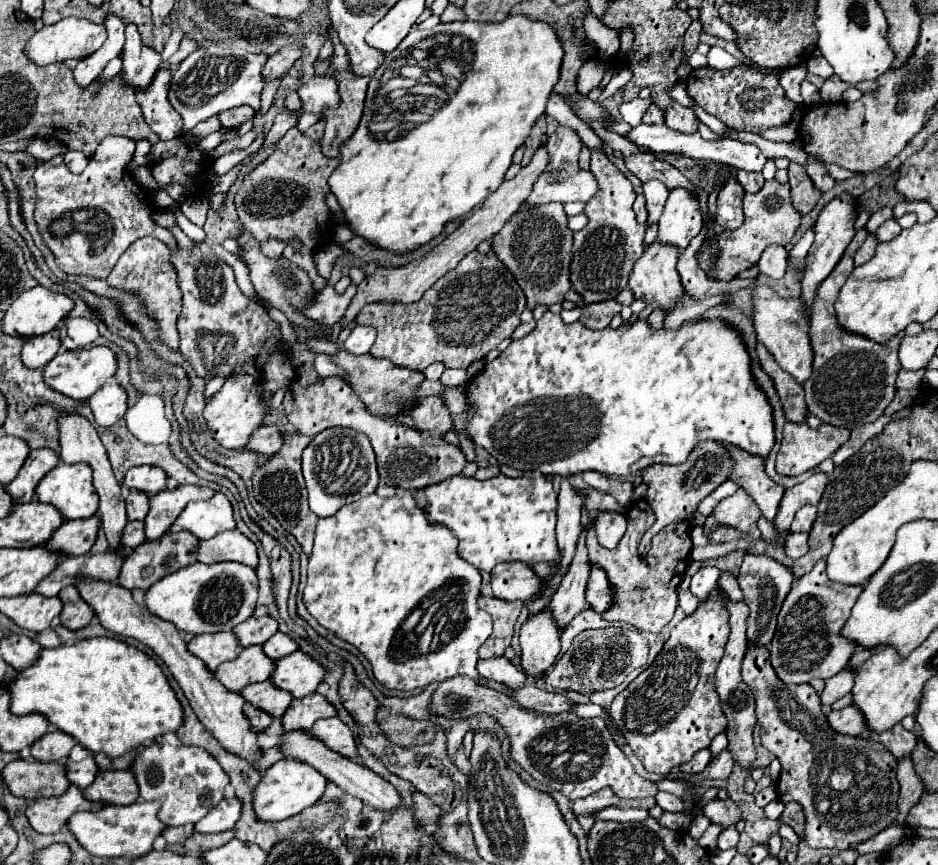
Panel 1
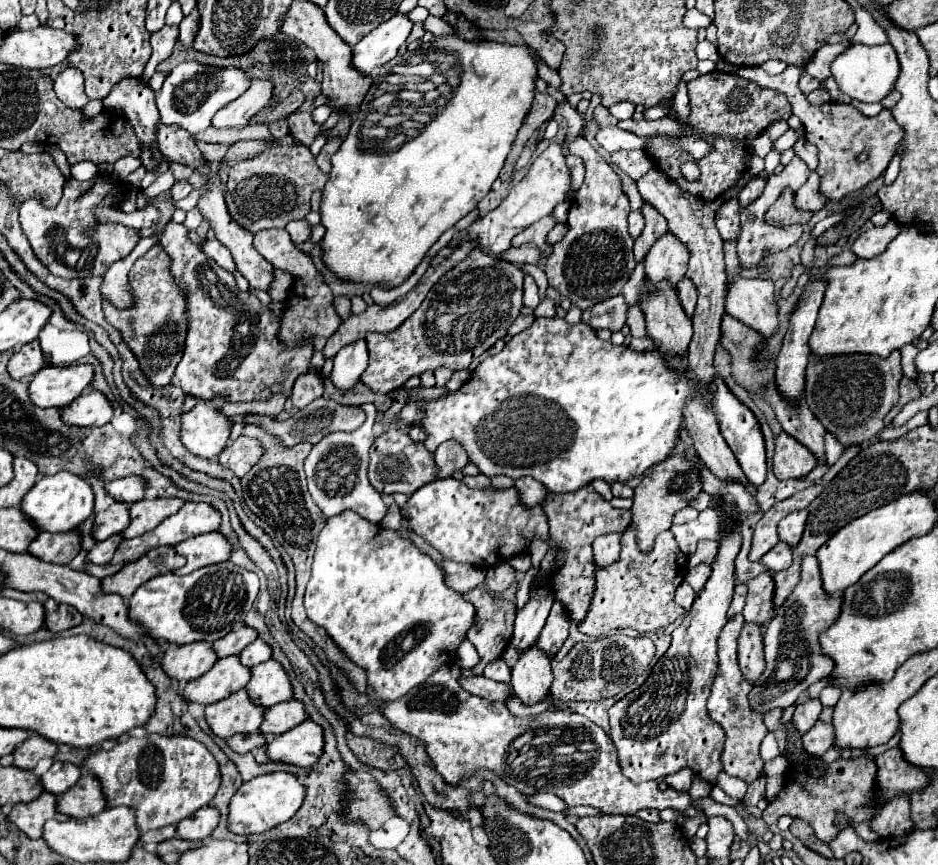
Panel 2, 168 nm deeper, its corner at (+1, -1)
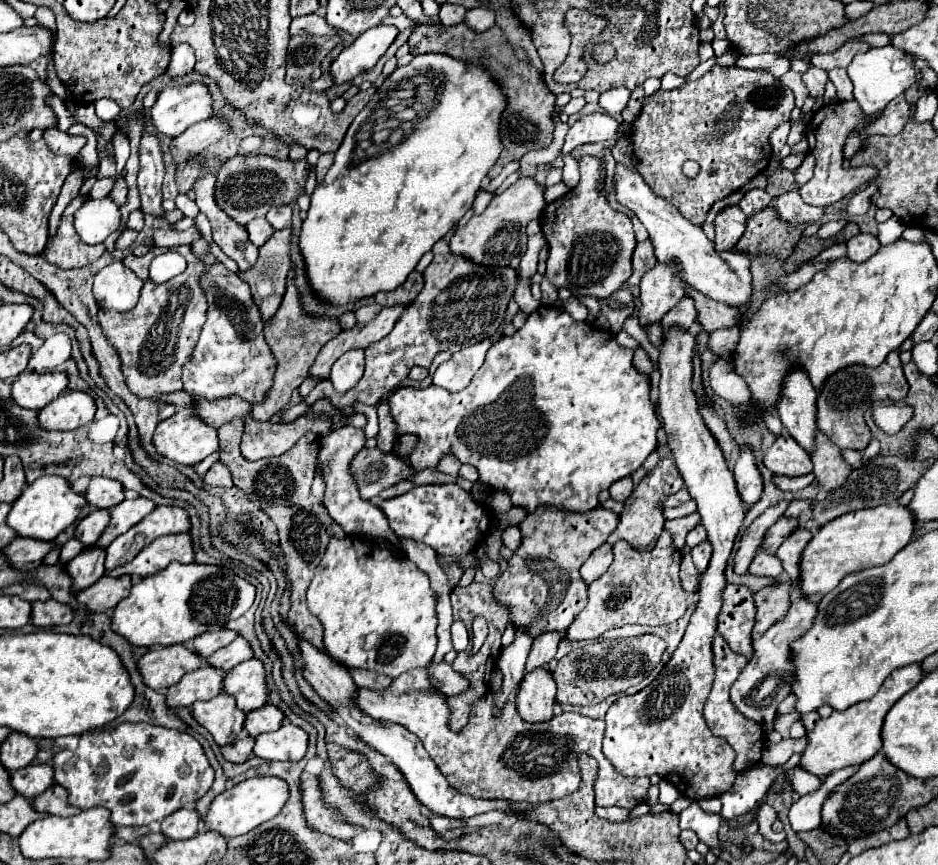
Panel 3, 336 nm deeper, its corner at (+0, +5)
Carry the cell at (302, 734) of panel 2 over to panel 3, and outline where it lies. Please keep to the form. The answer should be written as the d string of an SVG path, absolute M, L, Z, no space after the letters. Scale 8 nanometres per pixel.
M284 723L278 731L256 737L254 755L264 761L300 761L306 755L306 747L308 735L300 727Z

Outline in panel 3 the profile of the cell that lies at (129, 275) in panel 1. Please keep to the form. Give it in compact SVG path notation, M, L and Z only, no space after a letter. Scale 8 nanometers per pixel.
M180 245L180 255L188 261L188 267L182 275L162 285L156 285L148 279L150 261L166 251L170 249L152 247L144 257L134 257L132 253L126 255L122 263L144 281L144 295L140 295L136 307L130 313L114 313L106 309L98 313L106 341L122 359L122 375L126 387L136 397L152 399L162 393L182 389L182 365L190 361L190 353L194 351L200 329L206 321L206 295L200 287L200 277L202 273L206 273L206 265L192 253L190 245Z

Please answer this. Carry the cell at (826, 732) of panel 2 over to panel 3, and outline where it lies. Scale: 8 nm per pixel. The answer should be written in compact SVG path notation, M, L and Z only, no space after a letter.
M782 739L780 743L768 743L762 753L762 763L784 765L794 753L802 753L806 749L806 739Z

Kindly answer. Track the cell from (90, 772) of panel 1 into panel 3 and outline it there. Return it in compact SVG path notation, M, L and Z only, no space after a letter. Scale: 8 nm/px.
M46 763L46 765L26 765L18 771L10 773L10 787L26 797L26 799L34 799L36 795L42 793L42 789L50 789L54 785L54 769Z

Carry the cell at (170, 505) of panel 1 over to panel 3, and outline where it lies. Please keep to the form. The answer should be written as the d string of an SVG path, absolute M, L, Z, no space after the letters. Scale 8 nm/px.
M144 497L128 499L128 501L114 505L114 509L110 509L110 523L108 523L106 531L102 533L102 537L92 547L100 547L100 549L108 547L114 541L114 537L126 533L132 525L142 521L154 507L156 505Z

